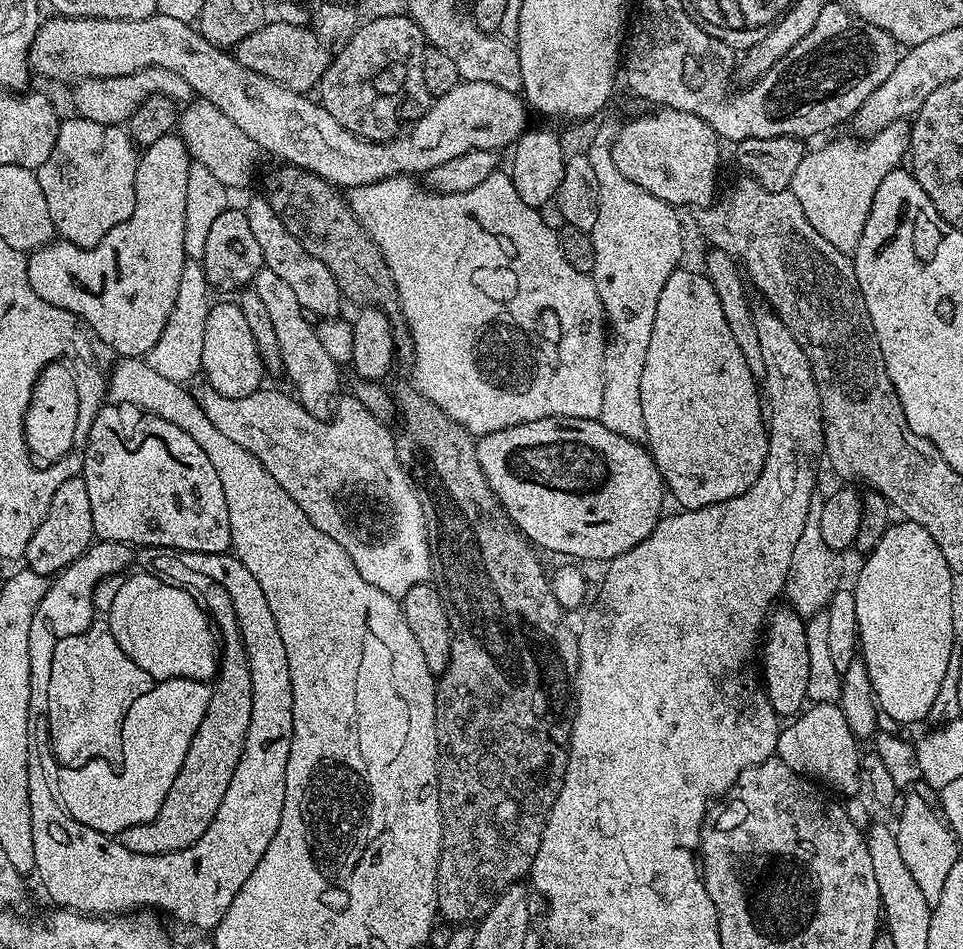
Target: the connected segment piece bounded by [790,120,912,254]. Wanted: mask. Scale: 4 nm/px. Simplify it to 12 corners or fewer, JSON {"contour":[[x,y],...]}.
{"contour":[[912,129],[805,151],[791,192],[810,226],[855,253]]}

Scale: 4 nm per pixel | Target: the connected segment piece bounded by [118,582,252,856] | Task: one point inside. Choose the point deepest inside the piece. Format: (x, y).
(189, 807)

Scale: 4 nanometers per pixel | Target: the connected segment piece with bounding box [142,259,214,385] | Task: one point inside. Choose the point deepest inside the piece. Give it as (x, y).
(177, 355)

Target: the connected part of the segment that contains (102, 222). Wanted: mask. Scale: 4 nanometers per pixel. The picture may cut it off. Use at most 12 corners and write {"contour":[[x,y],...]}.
{"contour":[[61,121],[36,173],[57,233],[93,248],[133,213],[121,125]]}

